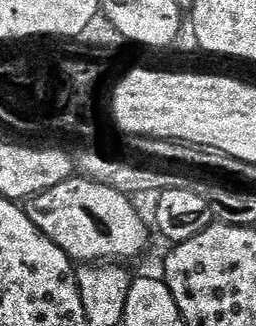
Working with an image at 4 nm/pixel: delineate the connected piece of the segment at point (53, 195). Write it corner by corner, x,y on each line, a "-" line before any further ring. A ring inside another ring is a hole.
74,175
72,177
68,177
63,183
59,183
47,191
36,193
33,197
28,198
28,200
24,202
23,208
25,214
31,219
31,223
35,223
35,227
39,227
39,231
43,231
43,235
47,235
47,239
51,239
51,243
55,243
55,247
62,249
66,255
69,256
70,261
74,263
129,263
125,261
135,260
136,257
148,247
150,229
147,221
147,226
145,226
144,219
141,218
139,214
137,214
137,209
132,205
132,203
134,202
131,200
131,197
125,193
115,191
112,189
112,187
103,187
103,183
95,183
94,181
88,181
86,177

